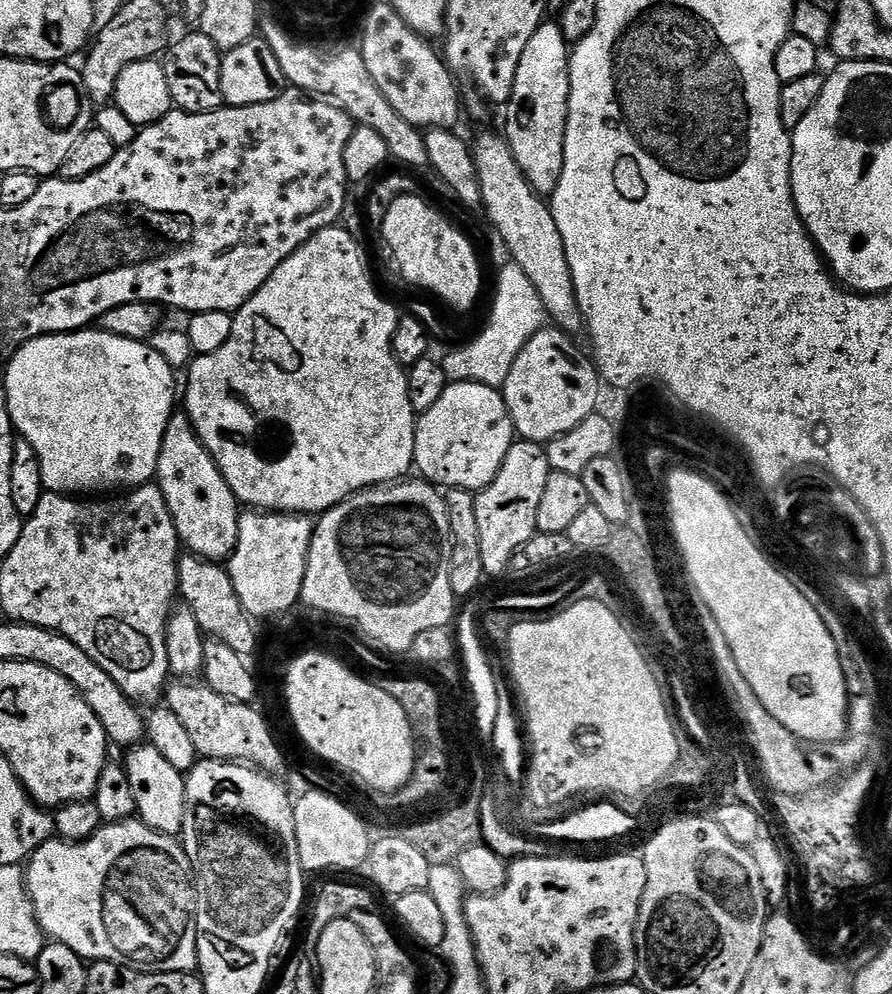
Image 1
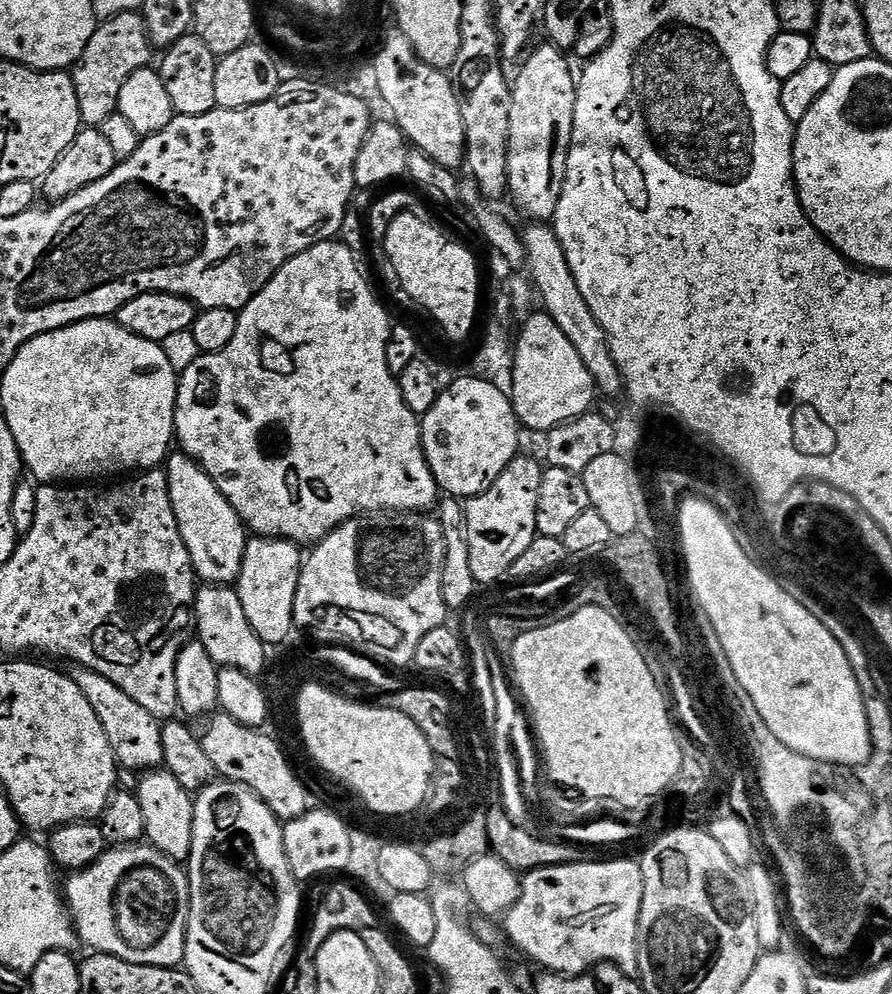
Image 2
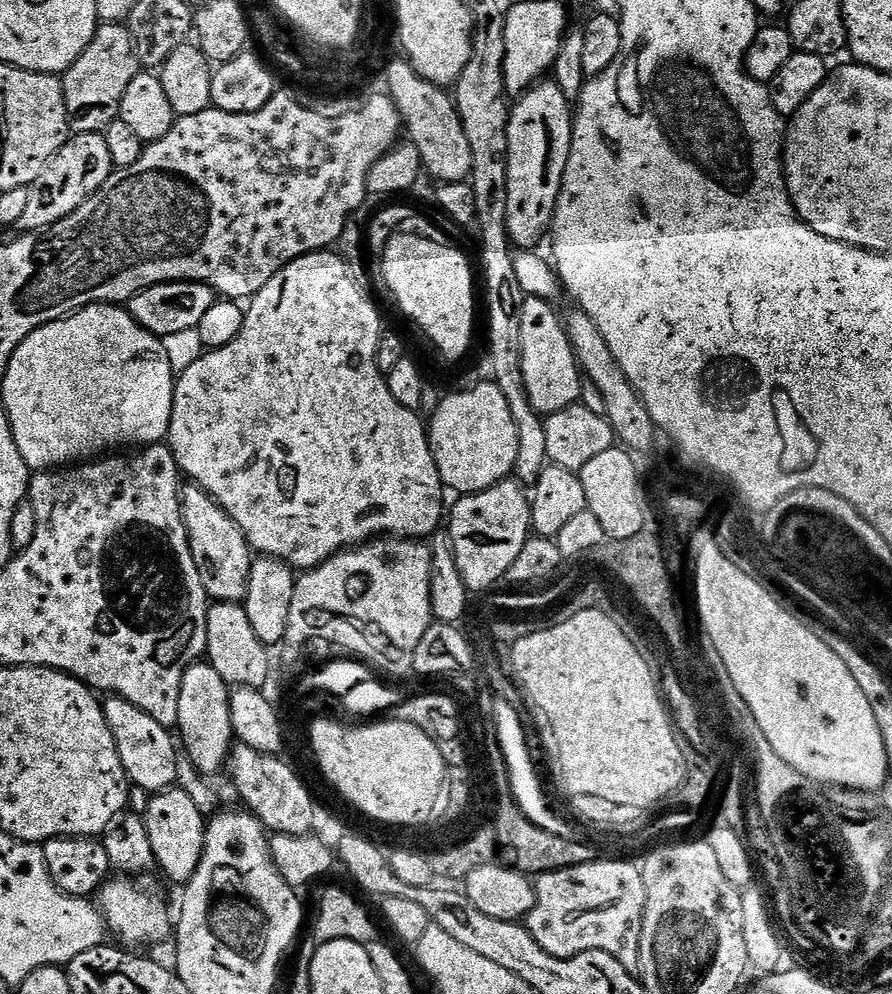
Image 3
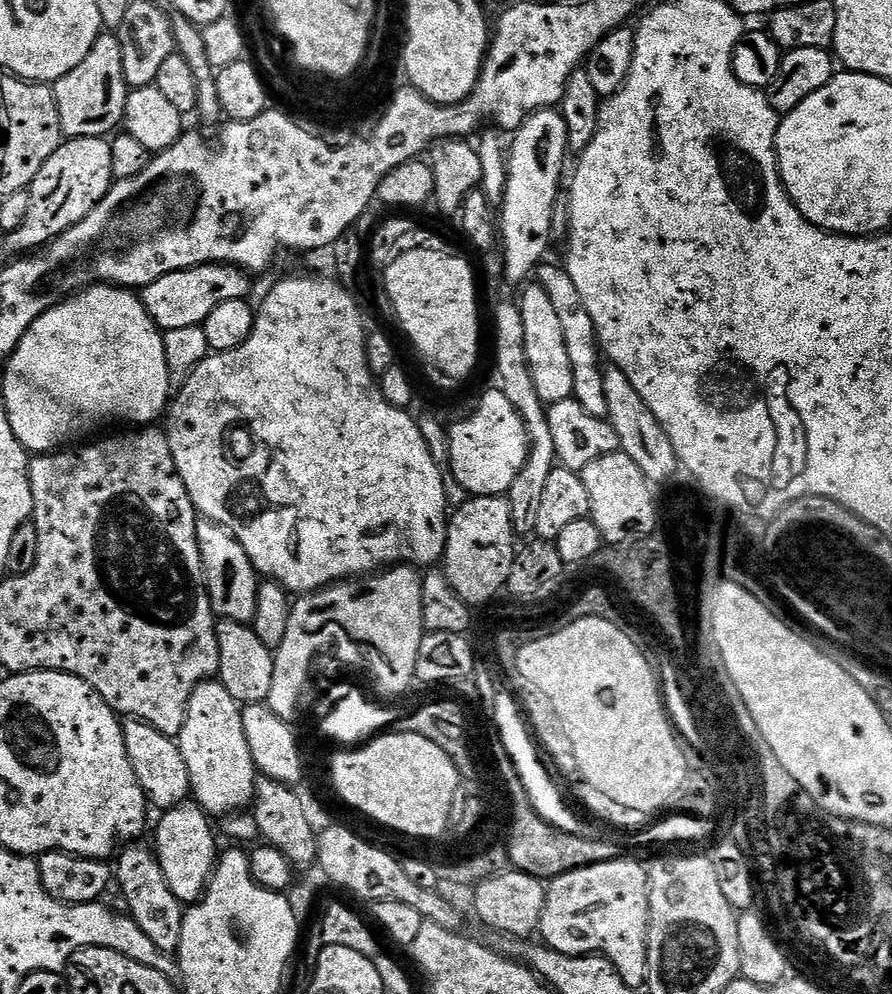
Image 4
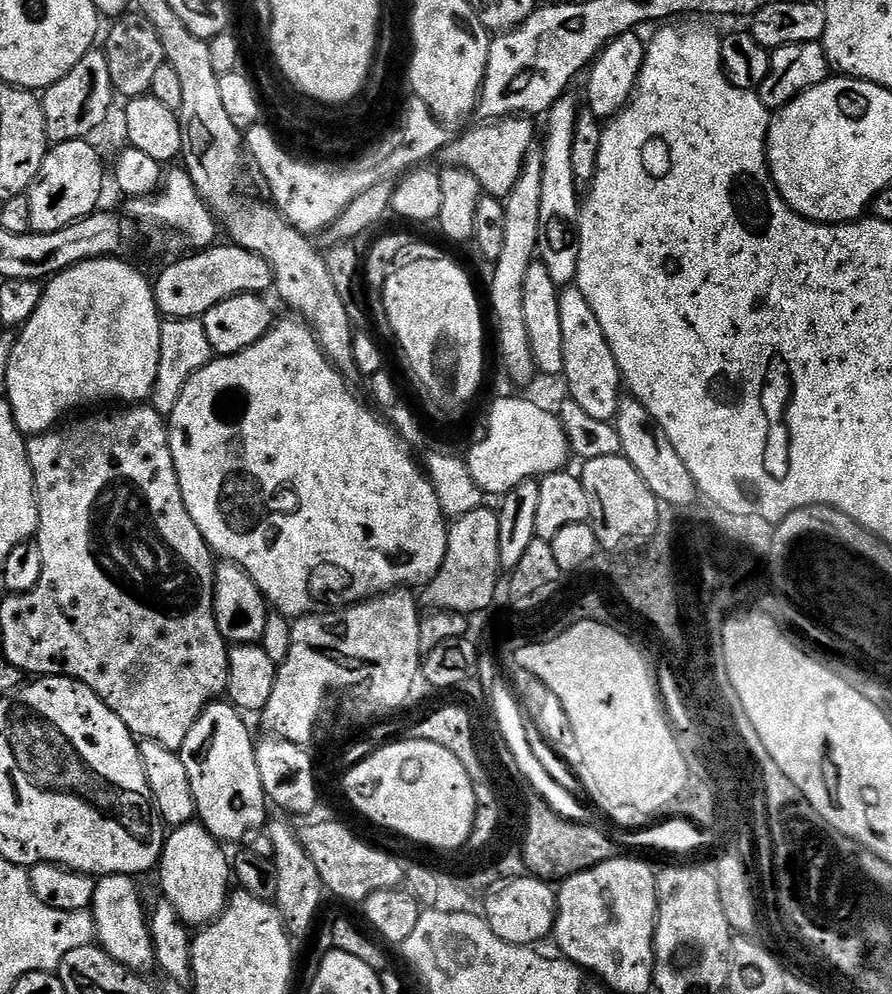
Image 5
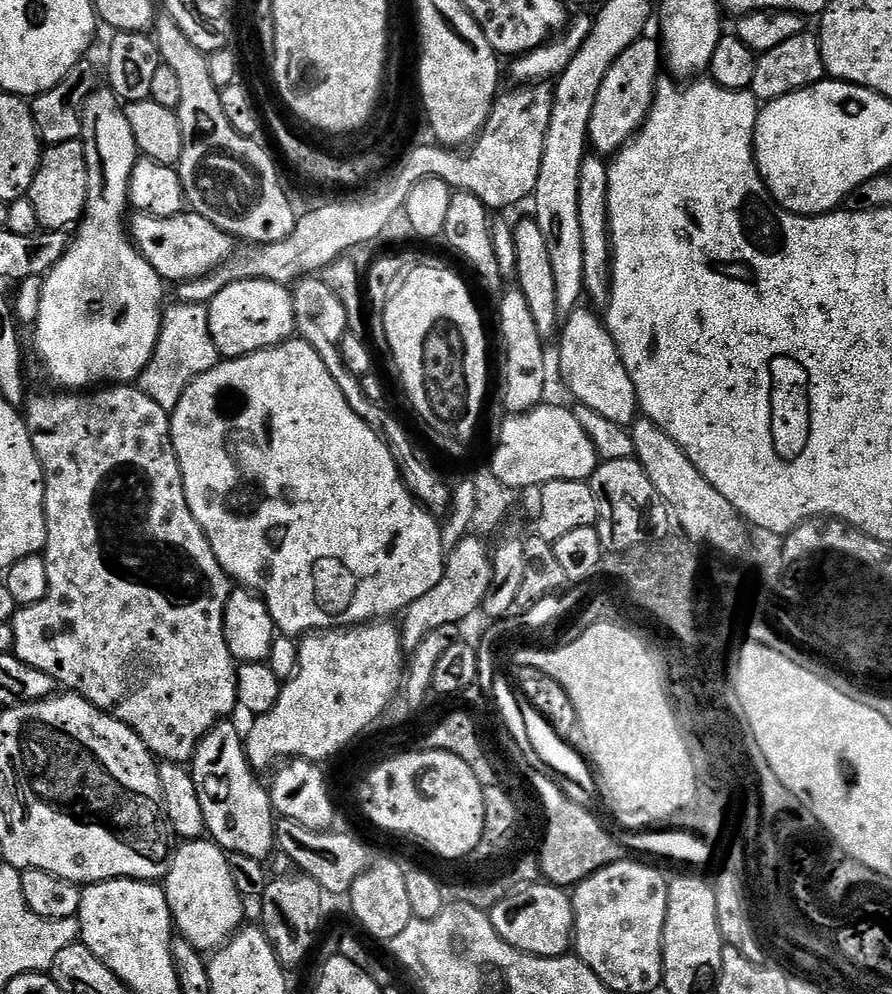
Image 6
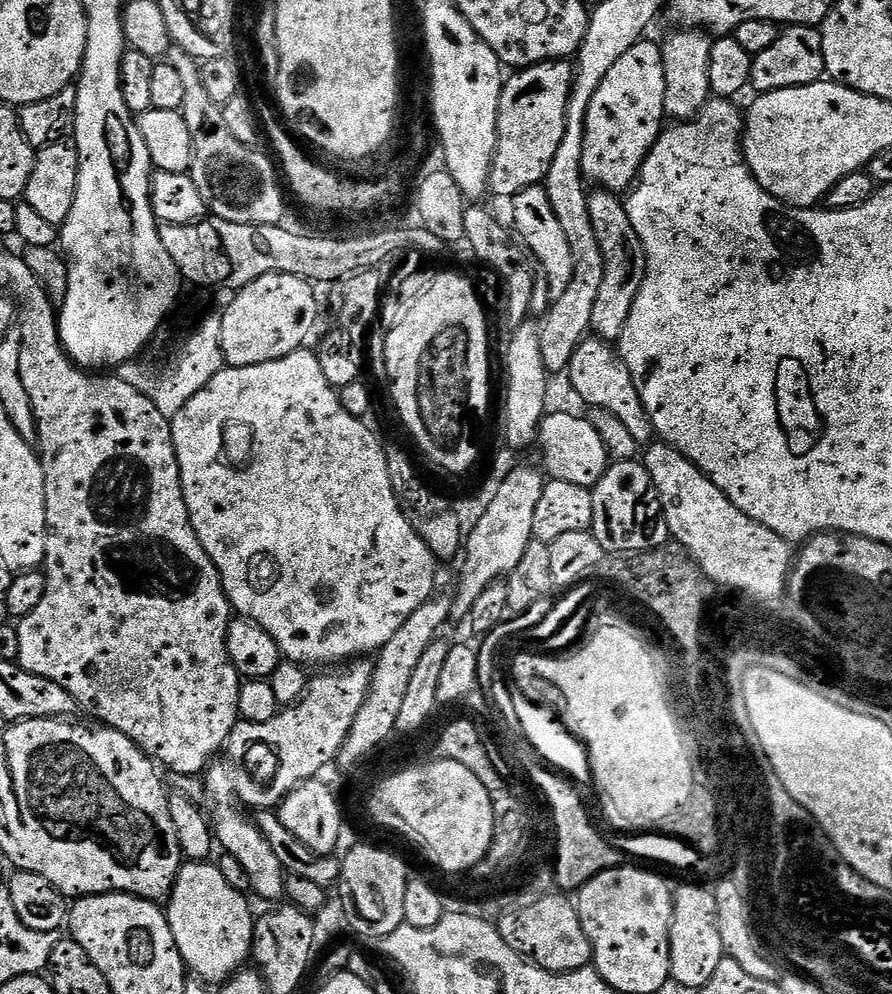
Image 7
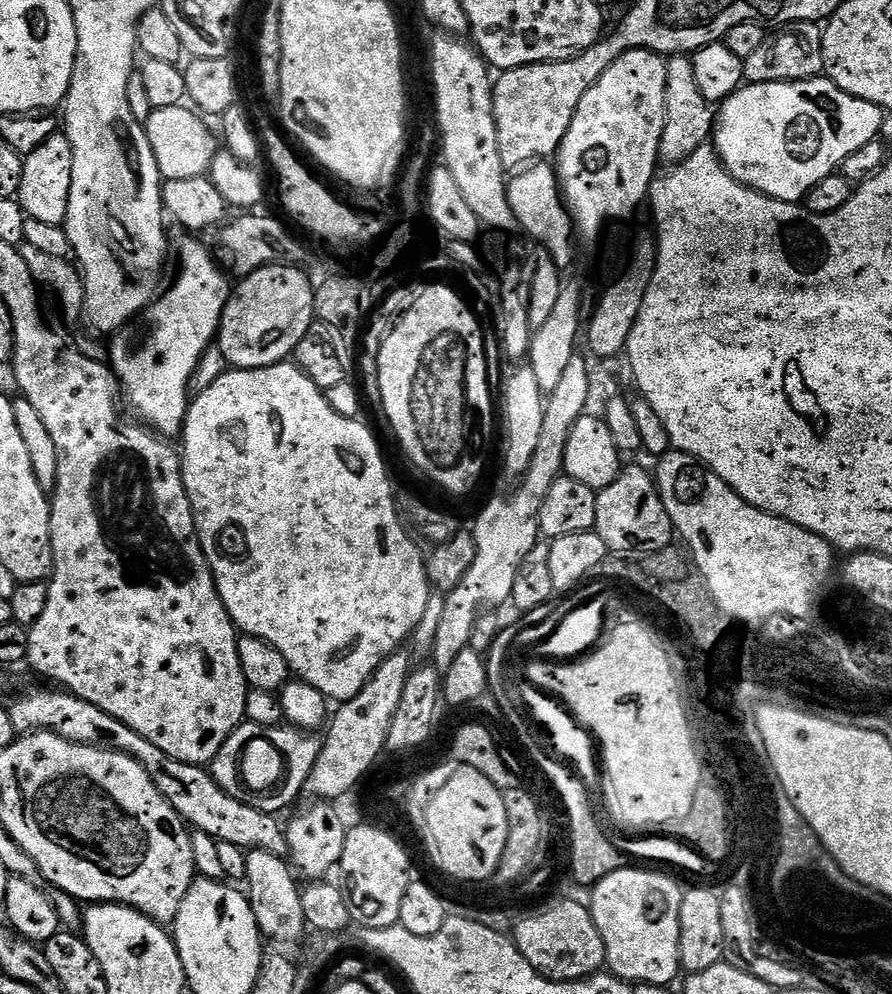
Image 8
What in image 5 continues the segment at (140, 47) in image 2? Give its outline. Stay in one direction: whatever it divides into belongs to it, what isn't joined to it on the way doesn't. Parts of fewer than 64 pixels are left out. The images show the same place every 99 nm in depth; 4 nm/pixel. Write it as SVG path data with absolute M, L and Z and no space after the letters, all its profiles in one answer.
M103 50L87 52L82 62L78 62L78 66L70 70L70 74L43 89L42 103L49 141L61 144L91 137L95 128L100 128L107 122L108 115L112 112L112 96L114 97L114 89L106 54Z

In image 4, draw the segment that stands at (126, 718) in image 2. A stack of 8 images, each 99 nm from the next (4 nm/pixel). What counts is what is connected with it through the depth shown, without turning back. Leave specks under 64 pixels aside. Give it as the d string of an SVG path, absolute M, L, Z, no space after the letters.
M125 719L122 727L126 754L134 766L144 795L148 797L149 805L153 809L167 810L185 803L189 799L192 787L190 786L190 770L186 770L186 762L182 758L179 743L173 737L154 730L154 726L141 720Z

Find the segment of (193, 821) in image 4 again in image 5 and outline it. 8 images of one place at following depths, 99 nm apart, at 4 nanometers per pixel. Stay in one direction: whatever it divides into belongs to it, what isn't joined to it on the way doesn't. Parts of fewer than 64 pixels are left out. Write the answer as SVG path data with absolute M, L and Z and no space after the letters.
M189 822L167 833L164 854L160 857L160 888L163 899L172 903L189 926L211 924L224 911L230 887L230 856L223 852L221 841L211 836L199 822Z

